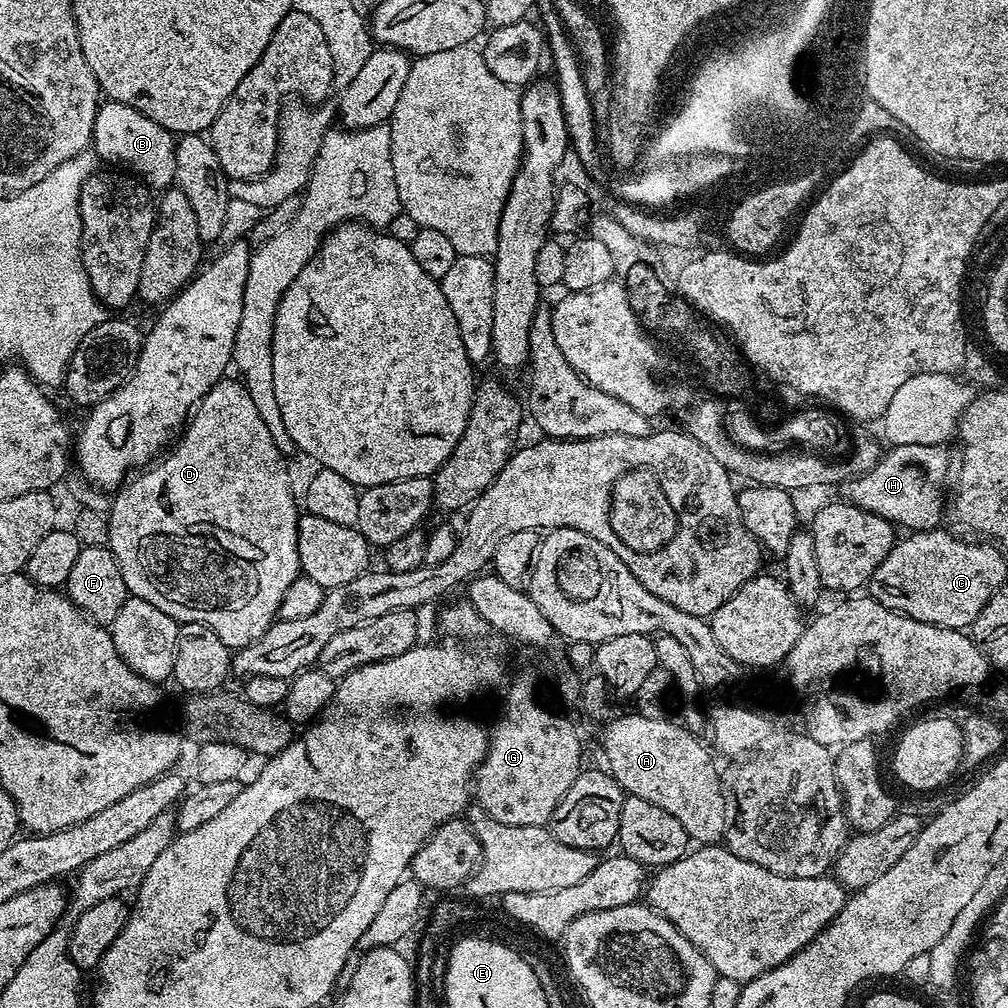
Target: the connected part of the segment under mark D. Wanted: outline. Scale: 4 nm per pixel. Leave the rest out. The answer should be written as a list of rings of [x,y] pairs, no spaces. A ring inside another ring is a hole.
[[[231,378],[219,380],[204,395],[203,402],[197,404],[195,412],[190,417],[190,423],[185,427],[171,451],[159,462],[153,463],[151,467],[144,470],[149,470],[149,472],[141,471],[139,473],[141,476],[137,480],[129,479],[126,486],[115,493],[116,501],[108,512],[110,538],[107,547],[111,548],[122,570],[122,582],[126,582],[129,593],[150,602],[150,606],[158,606],[158,610],[170,614],[180,624],[210,626],[210,630],[214,630],[214,634],[218,634],[218,638],[222,638],[222,642],[230,650],[245,648],[258,638],[262,638],[262,634],[266,634],[269,626],[276,623],[282,606],[282,598],[286,598],[286,590],[290,590],[290,584],[302,574],[298,558],[298,526],[302,512],[298,507],[298,496],[292,492],[288,477],[288,463],[289,461],[278,452],[277,446],[274,446],[270,431],[262,422],[262,417],[258,414],[253,399],[250,398],[247,386],[236,378],[235,380]]]

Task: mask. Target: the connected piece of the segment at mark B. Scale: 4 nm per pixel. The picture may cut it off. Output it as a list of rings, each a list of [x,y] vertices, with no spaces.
[[[108,100],[96,109],[91,147],[97,157],[103,163],[104,160],[108,163],[105,165],[115,166],[139,178],[149,189],[167,190],[173,187],[176,178],[176,141],[177,137],[158,126],[158,122],[122,102]]]

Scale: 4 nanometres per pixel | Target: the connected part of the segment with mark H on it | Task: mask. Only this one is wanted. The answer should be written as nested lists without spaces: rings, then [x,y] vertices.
[[[893,444],[881,455],[880,461],[869,472],[845,480],[842,485],[843,499],[867,512],[886,518],[893,526],[899,526],[909,533],[931,532],[937,527],[940,515],[946,512],[944,483],[949,483],[948,452],[944,444]]]

